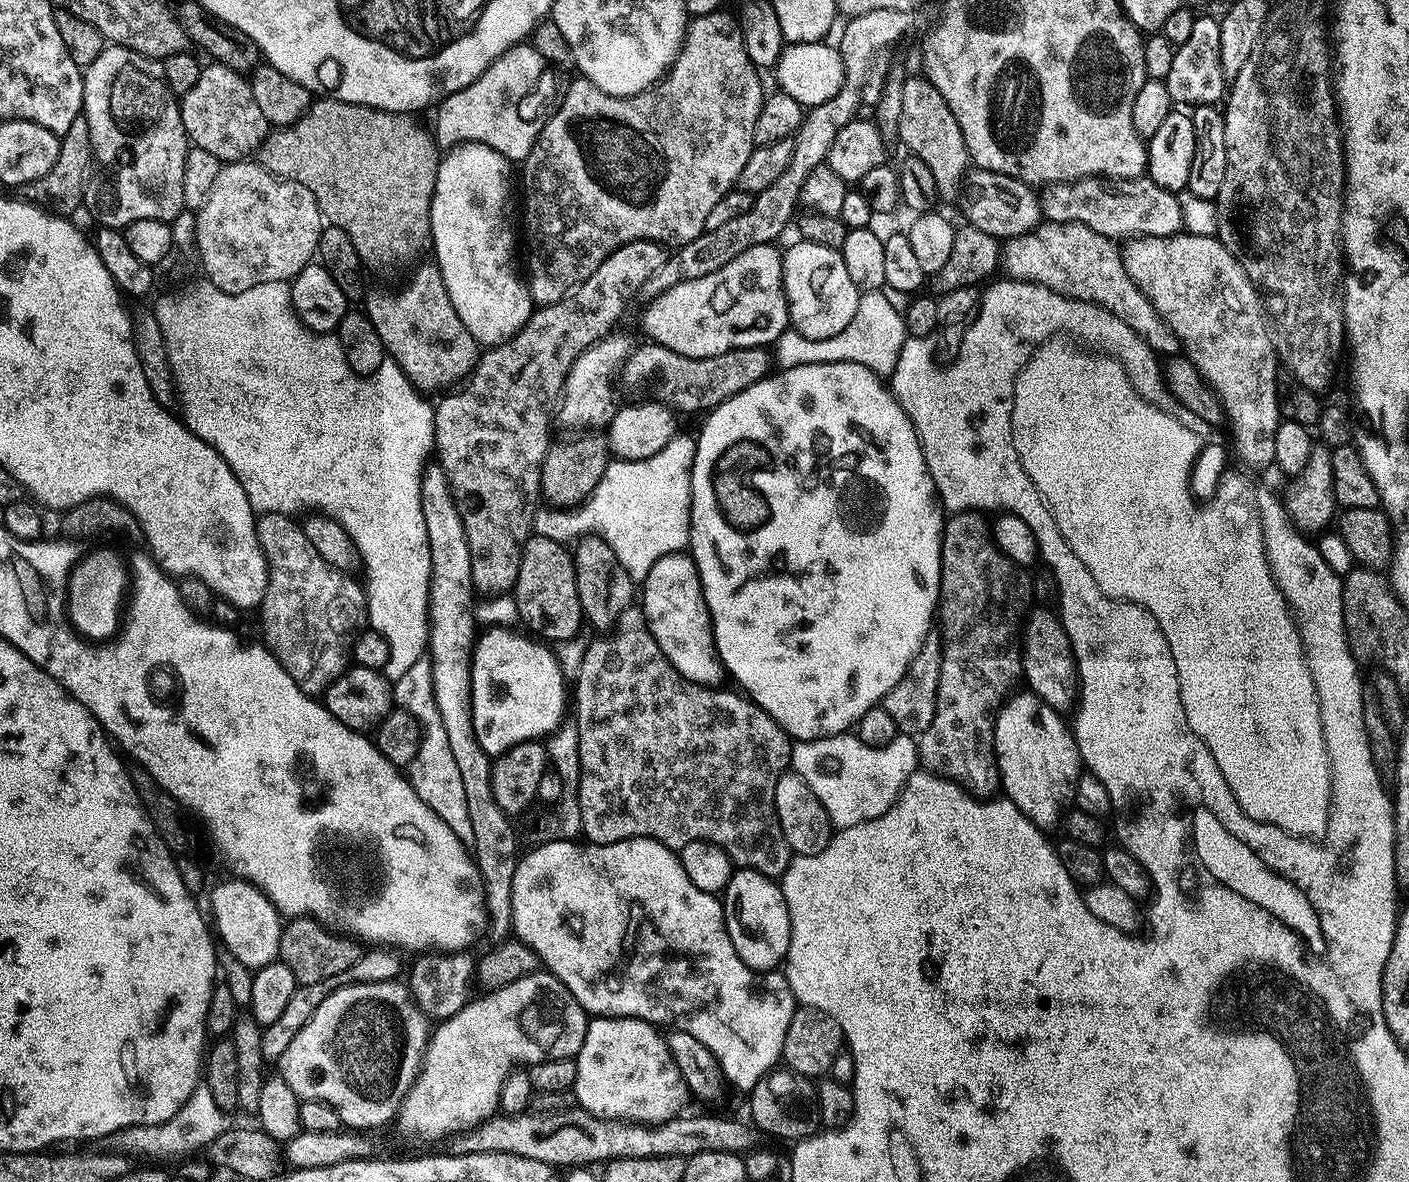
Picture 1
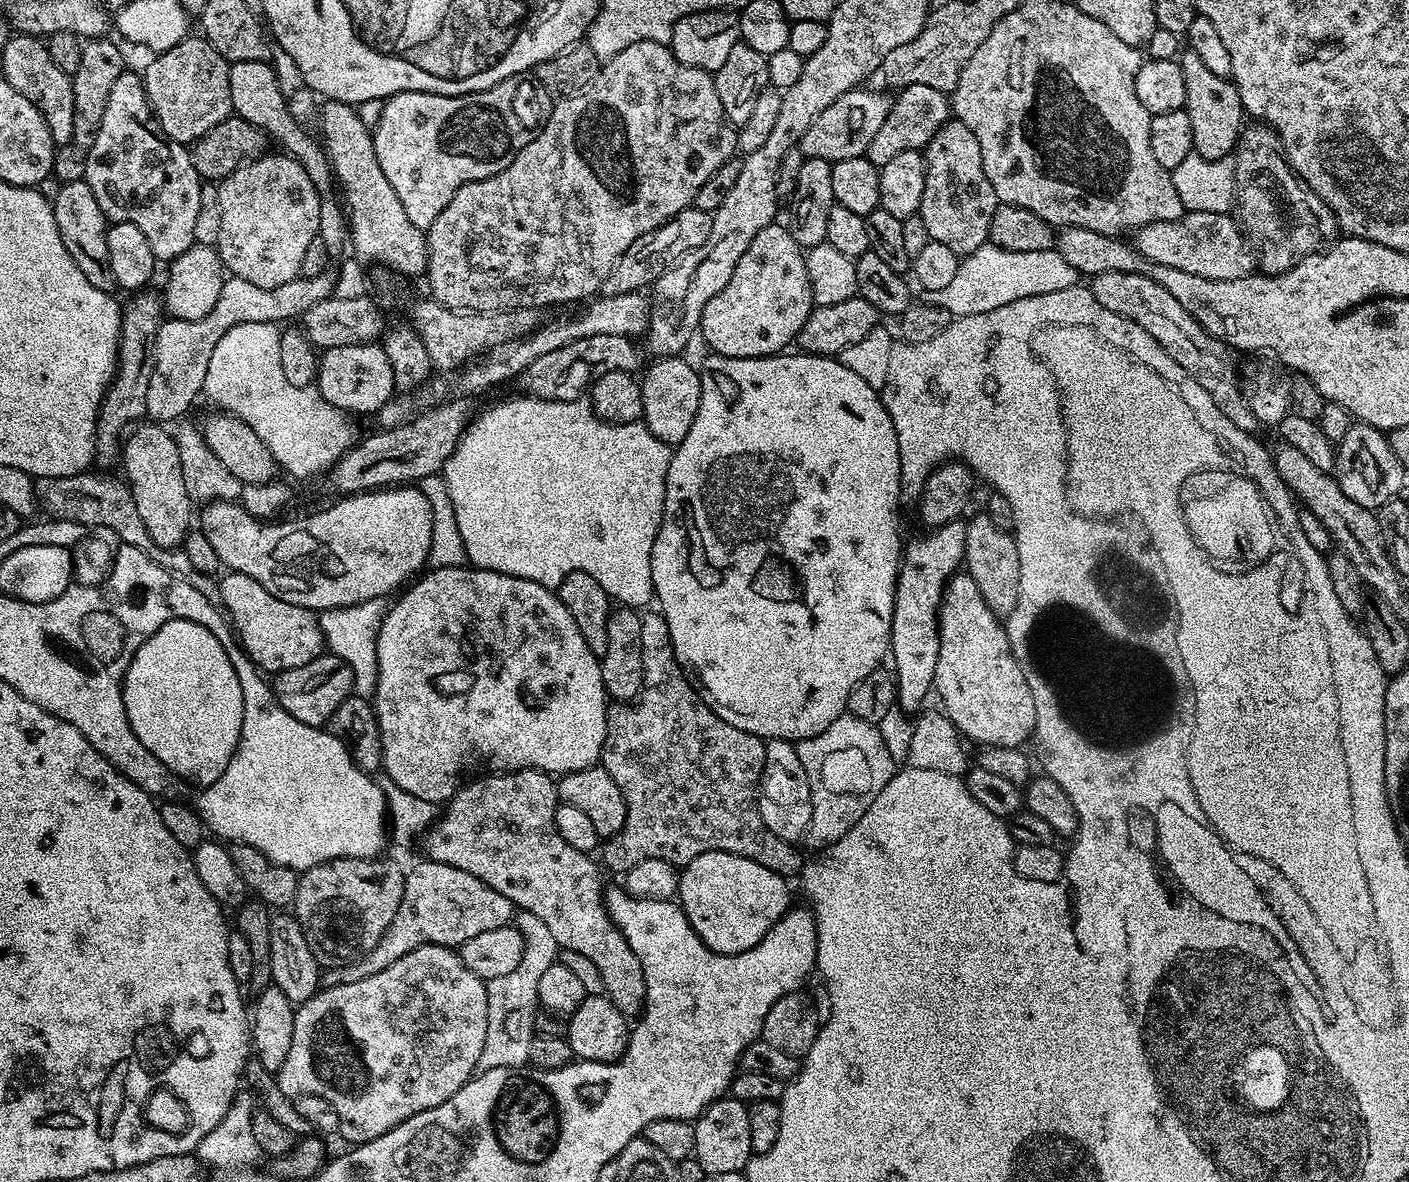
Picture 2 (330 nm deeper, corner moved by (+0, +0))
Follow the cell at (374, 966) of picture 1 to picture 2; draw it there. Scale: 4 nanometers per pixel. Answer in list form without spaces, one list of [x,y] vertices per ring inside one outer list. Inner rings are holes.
[[[425,859],[423,863],[407,869],[402,902],[398,902],[398,914],[394,914],[394,922],[386,926],[386,934],[382,934],[378,946],[374,946],[370,954],[346,966],[321,971],[320,983],[323,987],[362,982],[362,978],[370,978],[370,974],[386,970],[386,966],[398,962],[398,958],[410,954],[410,950],[418,950],[418,946],[433,944],[456,950],[477,934],[506,928],[513,923],[514,905],[510,898],[506,898],[506,894],[498,894],[498,890],[486,886],[486,882],[474,878],[474,874],[466,874],[464,870],[430,859]]]

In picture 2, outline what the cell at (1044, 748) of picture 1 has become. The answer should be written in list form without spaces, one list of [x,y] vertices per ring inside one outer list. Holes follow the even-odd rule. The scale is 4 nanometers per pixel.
[[[967,574],[953,576],[944,587],[934,685],[944,715],[961,737],[969,736],[976,746],[1019,748],[1027,745],[1036,731],[1034,694],[1030,694],[1032,683],[1010,646],[1001,617],[984,604],[974,578]]]

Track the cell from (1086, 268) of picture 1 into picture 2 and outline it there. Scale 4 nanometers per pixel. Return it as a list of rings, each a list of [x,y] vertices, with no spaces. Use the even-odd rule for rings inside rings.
[[[1103,272],[1091,277],[1090,287],[1094,298],[1098,298],[1098,302],[1102,302],[1106,310],[1114,310],[1114,314],[1122,314],[1122,318],[1130,318],[1130,322],[1138,322],[1138,326],[1142,326],[1142,330],[1146,330],[1146,334],[1150,334],[1150,338],[1154,338],[1158,346],[1162,346],[1162,350],[1166,350],[1166,354],[1170,354],[1170,358],[1174,358],[1174,362],[1178,362],[1178,366],[1182,366],[1182,370],[1189,372],[1194,382],[1198,382],[1198,386],[1202,386],[1202,390],[1206,390],[1206,394],[1214,398],[1218,410],[1222,410],[1222,414],[1226,414],[1226,418],[1230,418],[1230,422],[1234,422],[1238,430],[1246,430],[1253,434],[1259,433],[1258,430],[1261,431],[1261,422],[1251,412],[1247,398],[1244,396],[1241,373],[1236,373],[1236,360],[1232,357],[1235,356],[1233,349],[1229,348],[1224,341],[1213,338],[1192,317],[1190,310],[1185,310],[1169,292],[1162,290],[1162,286],[1154,282],[1154,278],[1137,272]]]

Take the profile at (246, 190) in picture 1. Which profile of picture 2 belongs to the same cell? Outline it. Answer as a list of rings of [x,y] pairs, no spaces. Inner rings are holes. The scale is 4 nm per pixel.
[[[265,154],[260,156],[257,160],[250,160],[247,164],[241,164],[240,167],[234,169],[225,180],[219,181],[218,184],[220,189],[220,193],[218,194],[218,206],[221,207],[222,214],[222,231],[218,234],[220,260],[231,275],[244,278],[254,283],[256,286],[266,288],[281,286],[282,283],[290,282],[291,279],[300,276],[300,267],[302,266],[302,258],[306,254],[306,246],[310,246],[310,242],[314,242],[318,239],[317,232],[319,230],[320,198],[313,183],[310,182],[309,175],[306,174],[302,165],[299,164],[295,157],[287,154],[279,155],[280,156],[271,156],[271,154]]]

